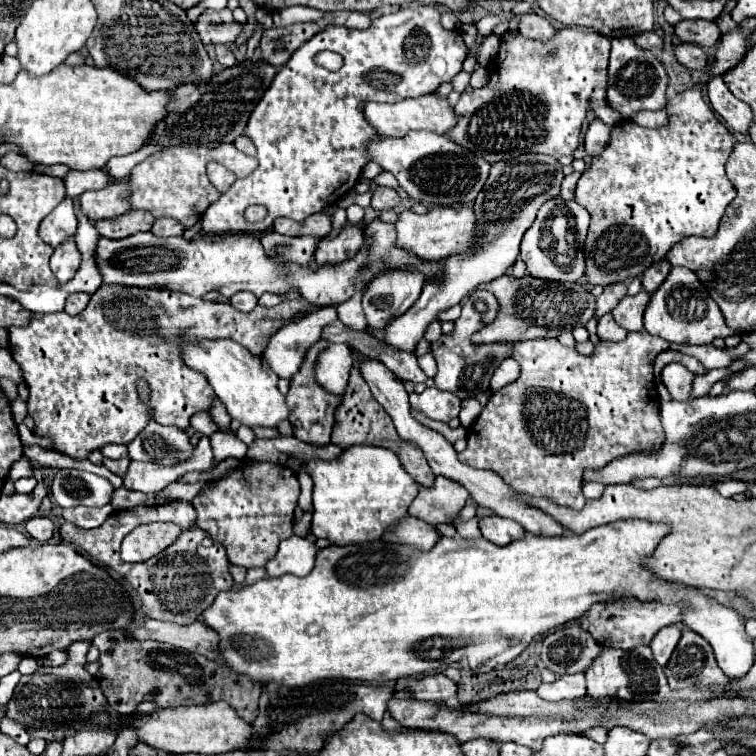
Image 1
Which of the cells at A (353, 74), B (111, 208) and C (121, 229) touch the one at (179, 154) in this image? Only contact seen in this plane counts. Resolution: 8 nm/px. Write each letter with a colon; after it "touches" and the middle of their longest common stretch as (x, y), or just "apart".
A: touches (253, 170)
B: touches (127, 195)
C: touches (145, 210)

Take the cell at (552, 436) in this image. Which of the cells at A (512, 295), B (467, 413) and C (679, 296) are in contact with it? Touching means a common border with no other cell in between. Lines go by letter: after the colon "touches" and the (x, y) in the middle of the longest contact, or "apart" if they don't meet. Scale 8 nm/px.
A: touches (534, 339)
B: touches (480, 411)
C: touches (656, 336)

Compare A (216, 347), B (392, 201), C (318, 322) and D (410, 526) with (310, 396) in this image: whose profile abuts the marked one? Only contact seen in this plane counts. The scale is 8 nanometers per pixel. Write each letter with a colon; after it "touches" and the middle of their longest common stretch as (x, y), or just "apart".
A: touches (288, 406)
B: apart
C: touches (304, 357)
D: apart

